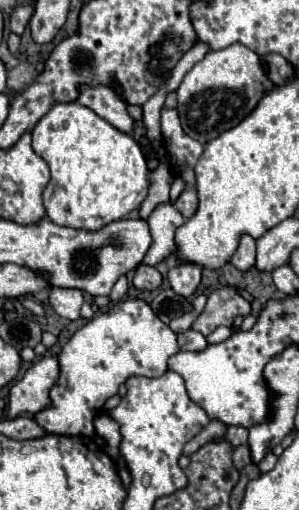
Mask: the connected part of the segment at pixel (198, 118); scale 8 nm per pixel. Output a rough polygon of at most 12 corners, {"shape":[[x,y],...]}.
{"shape":[[243,44],[207,56],[177,90],[185,134],[207,144],[265,96]]}

